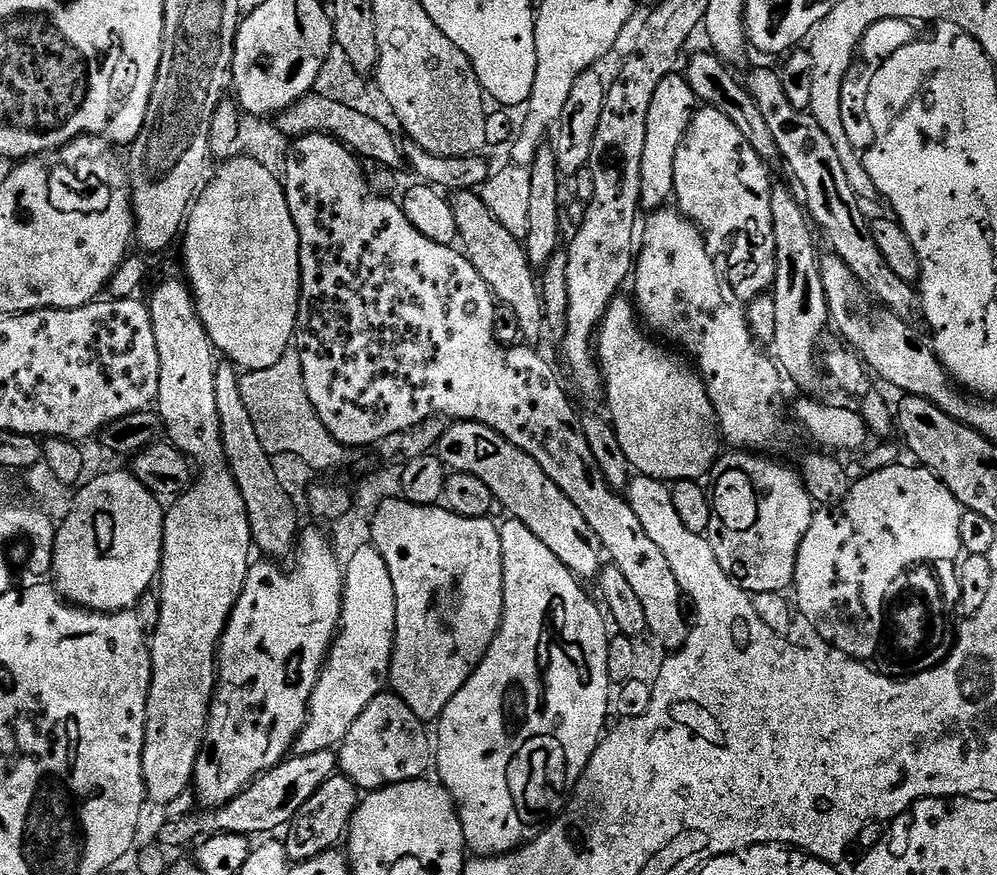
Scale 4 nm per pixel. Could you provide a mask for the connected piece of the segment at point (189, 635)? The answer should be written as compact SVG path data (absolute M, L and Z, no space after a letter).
M183 279L162 281L157 286L152 300L150 299L150 311L160 363L158 394L154 408L163 424L167 443L173 444L189 461L198 465L198 471L188 491L175 497L171 501L172 508L170 504L164 513L164 541L160 552L158 577L160 617L156 627L150 632L152 681L146 706L142 774L147 799L151 803L153 800L160 806L166 806L174 802L178 794L189 791L192 784L194 766L208 725L208 709L212 707L212 693L216 691L220 635L224 633L230 614L242 594L242 586L246 582L250 567L248 555L254 552L254 545L246 514L246 502L242 502L242 494L234 482L227 460L224 459L218 408L214 402L214 349L212 340L206 334L196 312L191 288Z

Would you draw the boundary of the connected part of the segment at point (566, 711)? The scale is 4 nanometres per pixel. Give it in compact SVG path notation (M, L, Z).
M511 518L505 519L505 521L505 524L499 525L502 570L504 571L504 613L500 629L496 632L494 642L480 659L480 664L474 670L474 674L470 674L466 686L462 686L462 690L458 690L458 694L454 694L454 698L450 698L446 710L442 710L439 720L434 724L434 728L436 728L436 736L434 732L434 772L436 768L437 774L435 773L435 775L438 777L439 783L444 785L452 796L453 802L456 803L456 813L462 822L464 847L476 858L505 856L507 852L513 852L514 849L527 844L535 836L539 836L549 821L564 811L594 750L605 735L604 723L608 720L608 712L610 716L610 681L608 678L610 624L601 605L595 599L592 601L584 593L585 585L566 566L562 566L562 562L558 562L558 558L554 558L554 553L539 538L534 538L534 534L530 534L530 530L525 524Z

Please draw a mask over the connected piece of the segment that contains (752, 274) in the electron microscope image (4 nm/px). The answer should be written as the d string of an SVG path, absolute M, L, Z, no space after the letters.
M704 106L693 115L690 126L678 146L678 154L674 154L674 193L675 207L687 220L692 221L704 233L709 249L717 250L727 240L735 236L742 239L728 252L728 265L723 265L722 276L727 287L732 287L731 295L737 301L751 302L757 296L767 293L776 282L776 247L774 246L774 226L770 214L770 198L772 197L773 177L768 177L769 165L742 138L742 130L722 114L722 110Z

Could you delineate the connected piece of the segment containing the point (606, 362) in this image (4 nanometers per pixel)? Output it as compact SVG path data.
M621 294L610 302L604 321L601 322L594 337L594 353L602 373L602 392L605 397L608 395L607 415L610 417L610 423L616 431L616 437L629 465L639 475L665 482L699 481L711 473L712 466L718 459L716 411L712 409L708 391L699 371L694 370L693 365L683 359L675 360L667 352L667 347L659 348L651 340L653 337L642 327L633 301L629 297L627 300L626 296Z

